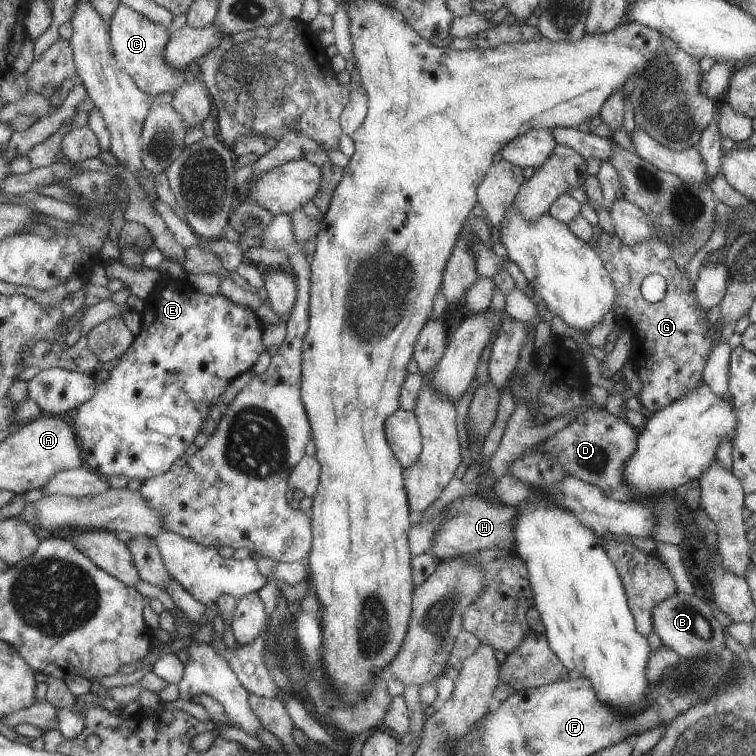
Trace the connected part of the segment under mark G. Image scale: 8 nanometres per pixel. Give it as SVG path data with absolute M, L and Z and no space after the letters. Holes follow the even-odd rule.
M602 232L599 238L595 240L594 250L605 264L617 291L612 305L615 322L620 327L628 329L632 335L630 360L634 373L641 383L640 391L635 397L643 405L643 408L650 413L665 409L671 402L686 397L691 390L703 384L703 367L720 329L716 325L709 326L707 310L699 308L699 304L695 300L694 289L687 278L687 272L673 262L672 251L661 240L653 238L653 240L643 240L639 244L627 246L615 235L611 236L611 234ZM653 273L661 275L667 282L667 286L665 296L657 302L650 303L643 300L640 293L640 284L647 274Z

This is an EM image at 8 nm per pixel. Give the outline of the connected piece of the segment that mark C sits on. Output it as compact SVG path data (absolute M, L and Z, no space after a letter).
M121 3L113 10L108 24L111 46L118 65L134 79L145 94L153 98L157 94L174 92L179 86L183 86L183 76L179 72L182 68L171 66L164 56L167 41L170 40L169 28L147 20L140 12Z

